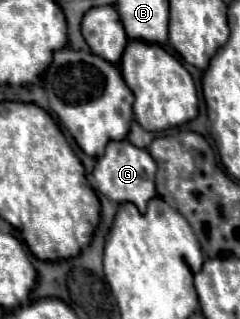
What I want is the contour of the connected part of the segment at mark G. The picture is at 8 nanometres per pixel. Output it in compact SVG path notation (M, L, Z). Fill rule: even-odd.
M128 139L110 141L106 145L106 153L96 161L96 167L94 167L94 179L96 179L98 191L102 195L106 195L114 203L130 201L142 213L146 211L148 201L156 195L154 175L156 175L156 163L150 157L150 153L146 149L140 149L140 147L132 145Z

